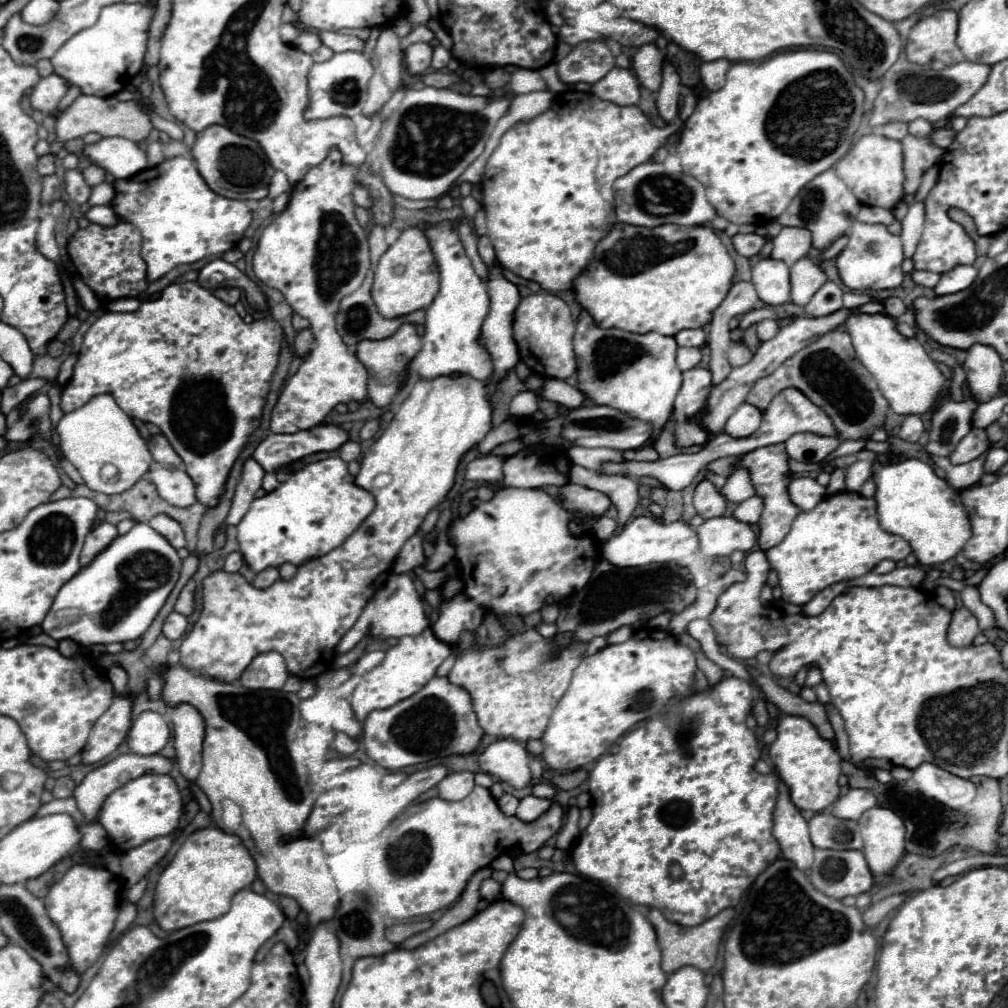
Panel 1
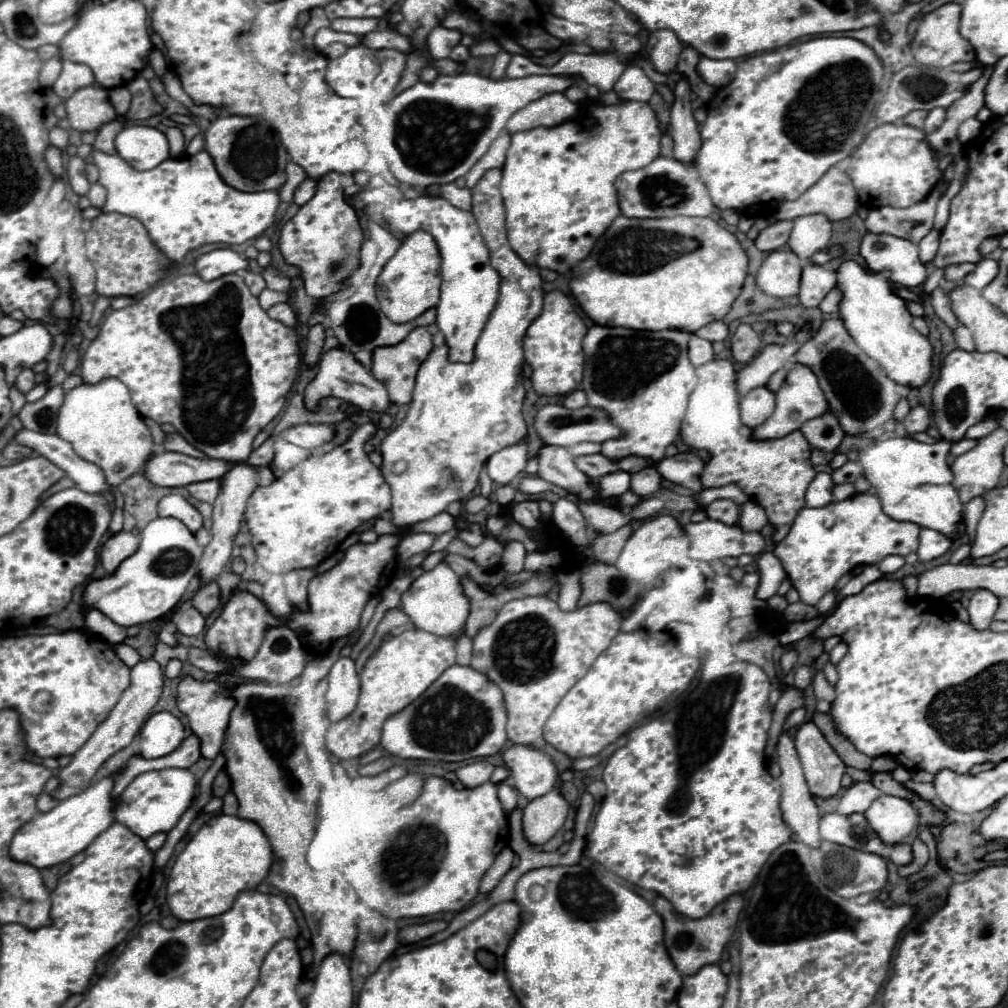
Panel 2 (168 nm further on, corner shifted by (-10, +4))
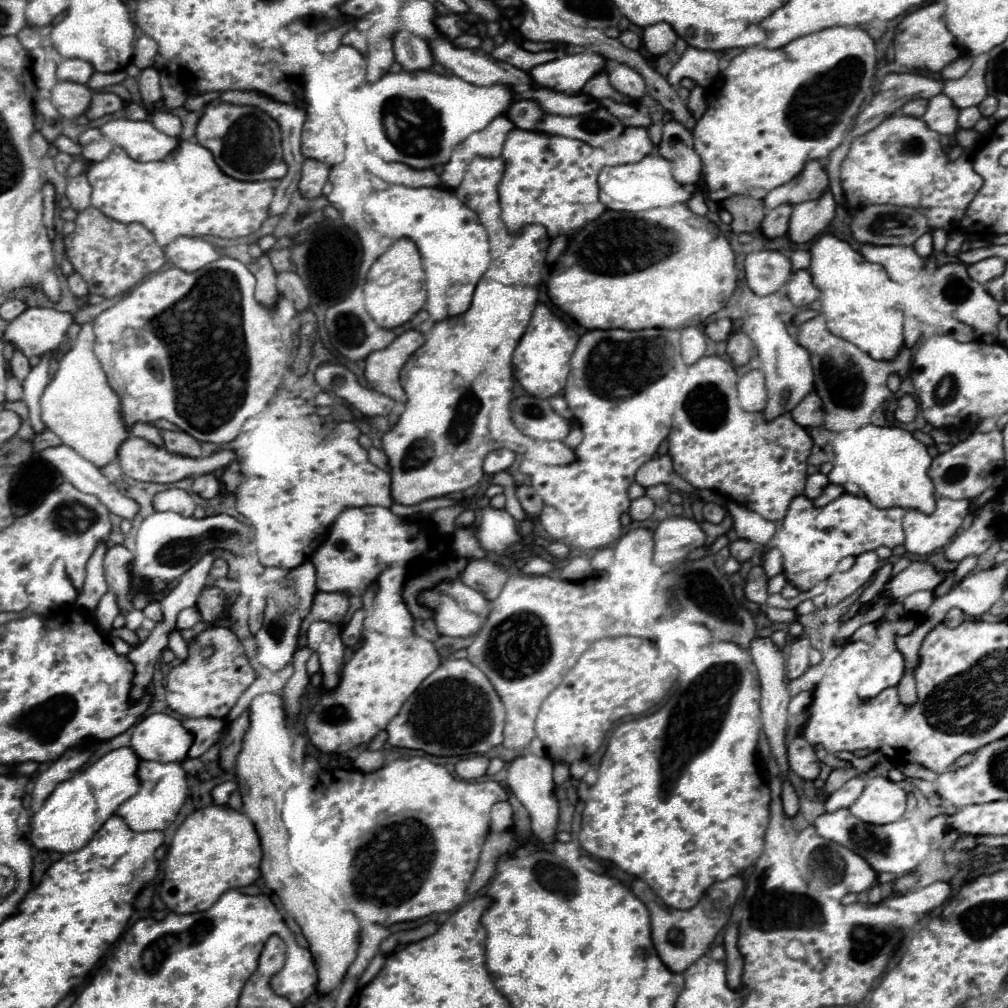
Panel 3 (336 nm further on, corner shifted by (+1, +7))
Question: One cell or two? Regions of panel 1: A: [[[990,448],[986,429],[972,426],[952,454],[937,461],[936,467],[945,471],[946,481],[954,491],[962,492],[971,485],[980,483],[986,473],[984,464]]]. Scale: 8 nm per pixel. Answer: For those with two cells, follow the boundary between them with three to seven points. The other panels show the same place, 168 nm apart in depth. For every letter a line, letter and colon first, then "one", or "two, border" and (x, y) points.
A: two, border (987, 450), (985, 449), (967, 462), (960, 462), (958, 464), (952, 462), (948, 457)

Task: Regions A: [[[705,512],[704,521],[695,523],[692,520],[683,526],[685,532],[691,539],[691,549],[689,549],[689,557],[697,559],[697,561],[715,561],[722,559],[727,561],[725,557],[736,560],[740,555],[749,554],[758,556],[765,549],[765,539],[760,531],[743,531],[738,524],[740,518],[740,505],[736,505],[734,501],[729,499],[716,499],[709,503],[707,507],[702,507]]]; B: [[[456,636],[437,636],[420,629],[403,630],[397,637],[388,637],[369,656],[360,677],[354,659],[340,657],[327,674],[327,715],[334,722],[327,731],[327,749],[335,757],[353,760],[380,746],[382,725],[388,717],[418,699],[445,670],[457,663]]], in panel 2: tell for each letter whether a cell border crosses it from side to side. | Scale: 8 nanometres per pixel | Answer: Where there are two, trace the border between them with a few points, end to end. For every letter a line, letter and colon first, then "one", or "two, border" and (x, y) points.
A: two, border (705, 517), (721, 520), (727, 524), (737, 524)
B: two, border (359, 697), (355, 708), (338, 721)

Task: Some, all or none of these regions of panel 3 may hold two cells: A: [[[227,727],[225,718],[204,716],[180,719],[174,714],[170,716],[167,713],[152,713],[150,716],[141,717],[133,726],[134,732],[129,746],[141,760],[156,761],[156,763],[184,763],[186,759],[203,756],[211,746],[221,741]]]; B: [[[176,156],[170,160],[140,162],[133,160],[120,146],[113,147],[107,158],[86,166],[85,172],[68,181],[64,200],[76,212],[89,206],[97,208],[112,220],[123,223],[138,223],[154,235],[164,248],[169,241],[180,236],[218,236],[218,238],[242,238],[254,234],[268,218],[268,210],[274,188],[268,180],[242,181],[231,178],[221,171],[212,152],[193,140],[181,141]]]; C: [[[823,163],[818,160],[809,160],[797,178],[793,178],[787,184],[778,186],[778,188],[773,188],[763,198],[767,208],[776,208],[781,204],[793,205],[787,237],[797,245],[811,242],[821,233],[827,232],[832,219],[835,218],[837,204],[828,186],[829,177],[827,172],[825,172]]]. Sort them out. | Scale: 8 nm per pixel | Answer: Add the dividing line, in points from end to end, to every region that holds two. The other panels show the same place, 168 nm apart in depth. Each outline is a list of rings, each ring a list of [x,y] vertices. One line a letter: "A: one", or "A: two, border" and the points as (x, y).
A: two, border (181, 719), (181, 723), (194, 737), (187, 751), (188, 758)
B: two, border (85, 172), (91, 187), (91, 205)
C: two, border (828, 188), (813, 199), (800, 201), (793, 205)

